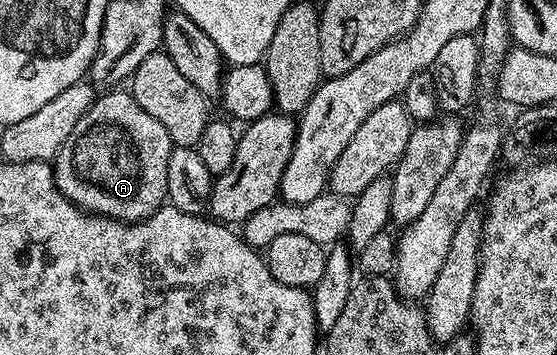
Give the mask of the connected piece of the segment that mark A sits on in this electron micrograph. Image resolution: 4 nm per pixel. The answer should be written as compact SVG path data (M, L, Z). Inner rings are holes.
M110 89L95 98L94 103L80 117L76 129L68 133L68 141L52 160L54 180L77 207L92 215L103 215L109 219L118 219L121 223L138 223L154 215L167 202L166 186L168 185L168 157L172 144L168 137L168 129L156 121L156 117L144 113L140 105L136 105L134 96L126 89Z

